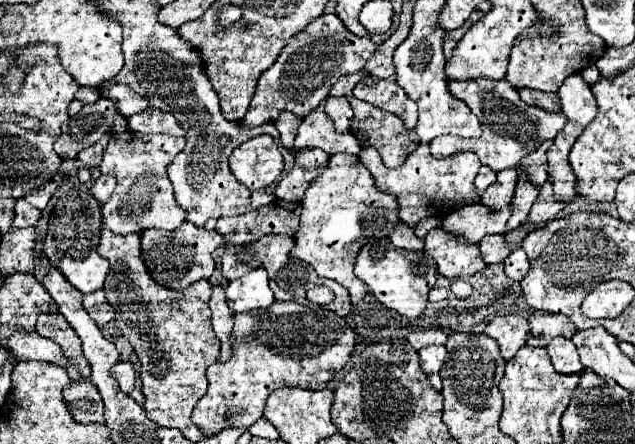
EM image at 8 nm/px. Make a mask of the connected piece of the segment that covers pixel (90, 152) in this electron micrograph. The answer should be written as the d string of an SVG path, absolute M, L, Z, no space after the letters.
M104 142L104 146L96 146L96 144L88 146L86 150L82 150L82 152L78 154L78 160L80 160L84 166L90 166L90 168L92 168L92 166L100 166L106 144L108 144L108 142Z

